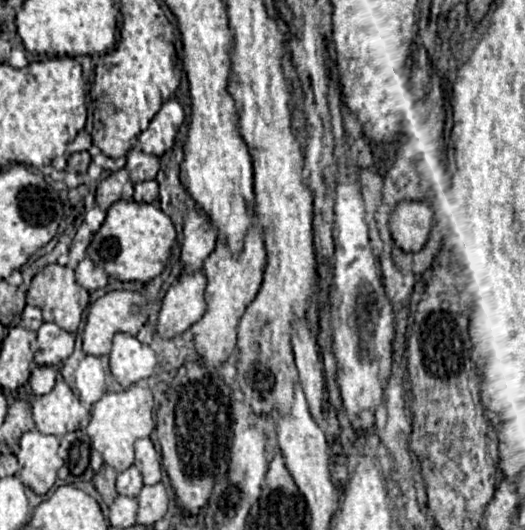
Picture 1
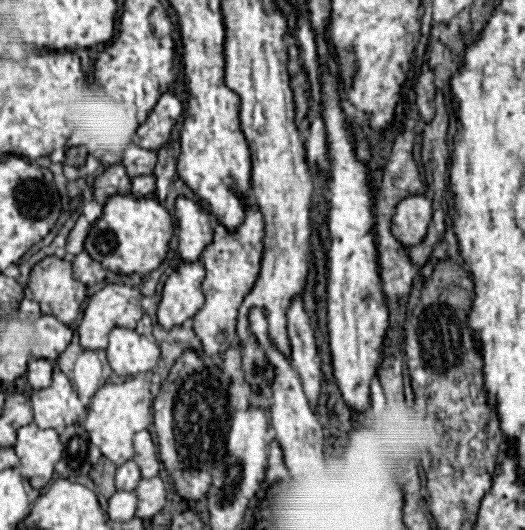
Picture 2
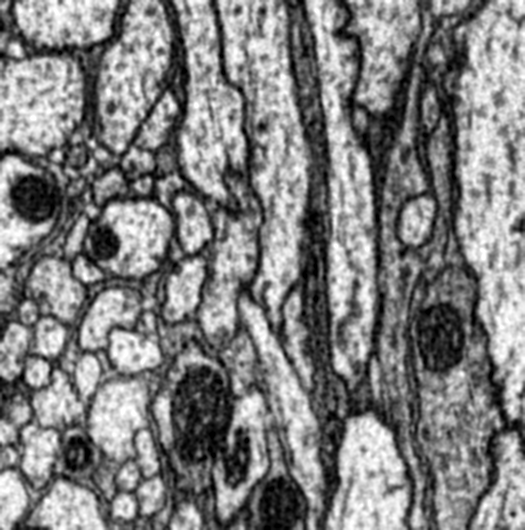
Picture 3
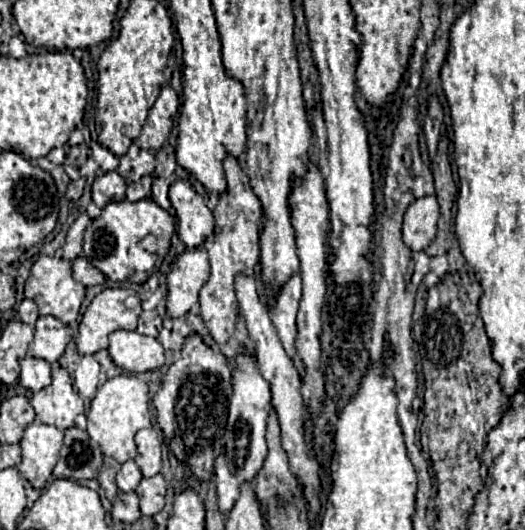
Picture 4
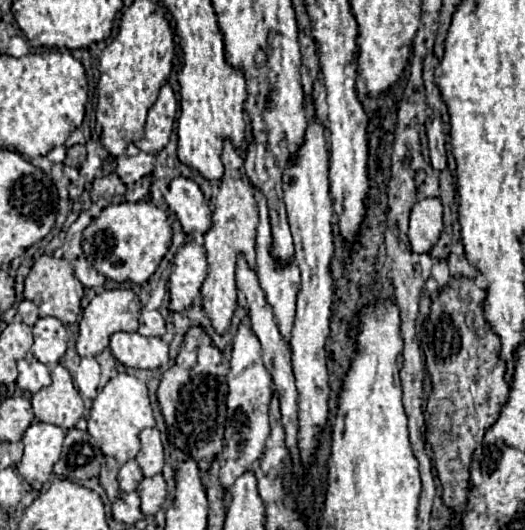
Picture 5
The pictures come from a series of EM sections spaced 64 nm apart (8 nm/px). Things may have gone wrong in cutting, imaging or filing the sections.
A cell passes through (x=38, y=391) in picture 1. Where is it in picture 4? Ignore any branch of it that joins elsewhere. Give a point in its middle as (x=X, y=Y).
(x=35, y=374)

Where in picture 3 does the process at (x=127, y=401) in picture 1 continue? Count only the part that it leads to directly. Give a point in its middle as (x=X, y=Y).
(x=120, y=408)

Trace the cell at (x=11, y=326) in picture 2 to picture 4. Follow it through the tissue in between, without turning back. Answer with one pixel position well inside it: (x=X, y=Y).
(x=13, y=345)

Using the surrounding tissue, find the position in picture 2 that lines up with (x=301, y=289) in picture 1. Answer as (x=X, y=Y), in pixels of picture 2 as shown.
(x=299, y=282)

